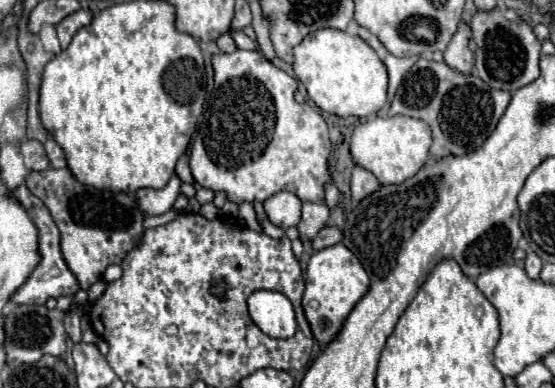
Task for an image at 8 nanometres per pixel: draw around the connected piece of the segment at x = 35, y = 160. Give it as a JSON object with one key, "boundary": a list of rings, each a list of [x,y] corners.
{"boundary":[[[26,141],[20,151],[22,151],[22,157],[24,157],[24,165],[30,171],[44,171],[44,169],[50,167],[44,145],[40,141]]]}

